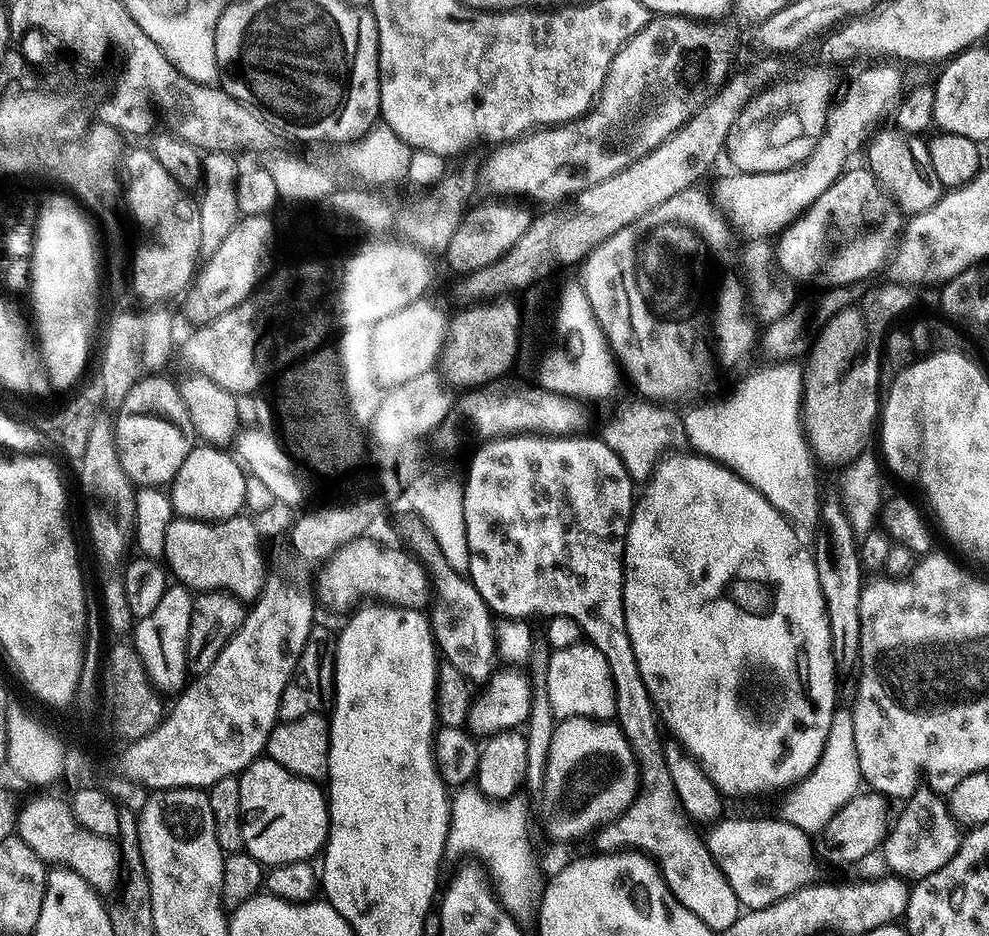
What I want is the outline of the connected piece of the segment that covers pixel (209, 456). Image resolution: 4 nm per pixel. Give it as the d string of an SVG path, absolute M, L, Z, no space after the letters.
M196 446L190 454L186 454L186 462L178 466L178 474L170 485L172 511L177 517L186 520L206 520L215 522L229 520L231 516L241 515L246 498L246 473L239 460L231 451L220 446Z

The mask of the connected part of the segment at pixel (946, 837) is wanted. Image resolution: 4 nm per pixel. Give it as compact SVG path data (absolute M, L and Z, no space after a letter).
M927 786L917 788L914 795L903 801L900 817L891 825L882 844L887 871L909 882L915 882L942 870L960 849L961 825L952 817L945 797Z

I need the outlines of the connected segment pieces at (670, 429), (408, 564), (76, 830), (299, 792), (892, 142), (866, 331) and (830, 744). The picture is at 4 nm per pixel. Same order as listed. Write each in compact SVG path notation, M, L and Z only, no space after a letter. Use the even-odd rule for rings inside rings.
M639 402L640 404L624 404L616 412L616 417L605 426L602 432L603 439L609 442L620 440L616 448L618 458L626 466L633 481L644 482L651 476L656 465L665 454L673 449L685 447L684 421L681 413L671 412L671 407L660 402ZM676 447L676 448L672 448Z
M370 536L356 537L346 543L327 561L320 576L318 596L321 603L332 608L355 605L358 598L371 598L396 607L421 611L430 602L430 576L425 565L411 557L407 551L401 555L388 555L386 550Z
M36 796L24 805L21 803L16 813L14 832L41 860L77 872L98 894L111 893L119 883L119 847L109 837L96 836L80 827L71 807L56 796Z
M258 758L254 763L249 764L243 772L239 773L240 785L242 786L242 838L244 839L243 851L248 852L263 866L274 864L289 864L299 860L311 861L312 855L319 853L324 845L328 843L328 798L325 789L319 783L311 780L304 780L300 776L294 775L290 770L278 766L278 762L267 758Z
M895 126L882 131L877 131L867 142L868 171L875 174L880 187L896 201L901 212L915 214L930 210L940 200L942 186L938 182L933 164L930 163L927 143L919 135L908 135Z
M853 306L834 314L834 318L823 321L820 333L815 333L813 344L808 352L810 366L807 365L801 418L808 445L812 455L821 465L847 465L869 447L868 439L873 439L874 429L878 424L878 413L882 408L882 384L880 388L880 368L882 369L882 352L872 345L874 339L864 314L859 307Z
M848 706L837 707L830 722L830 734L826 734L826 746L809 776L799 781L792 797L784 806L783 819L800 827L809 834L820 834L832 818L862 788L862 777L858 766L858 750L854 746L854 718Z

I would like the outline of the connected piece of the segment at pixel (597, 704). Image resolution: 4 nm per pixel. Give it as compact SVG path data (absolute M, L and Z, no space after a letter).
M587 642L555 649L549 658L546 680L542 687L549 697L557 719L586 717L611 721L616 715L616 695L609 663L597 647Z

